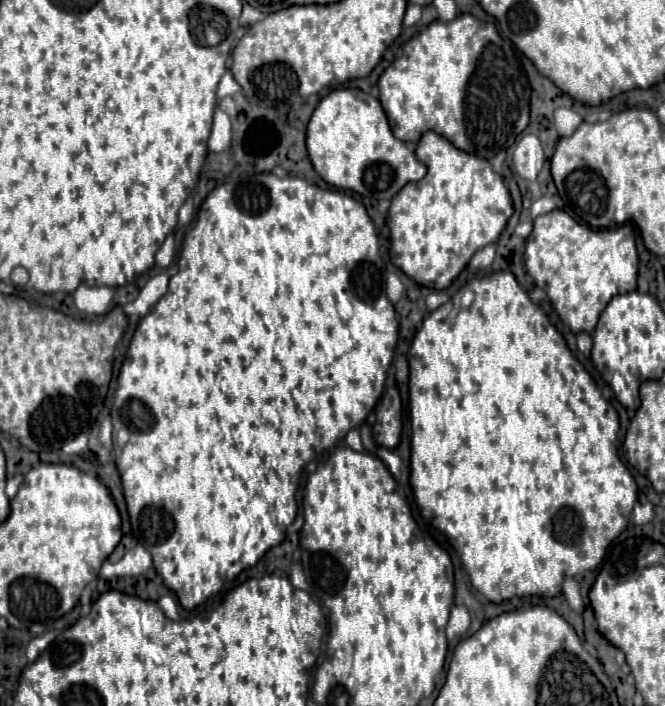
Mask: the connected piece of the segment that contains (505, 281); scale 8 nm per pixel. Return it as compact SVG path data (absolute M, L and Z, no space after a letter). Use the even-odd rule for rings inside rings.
M492 272L472 278L452 297L452 301L424 318L422 326L414 334L408 358L412 426L410 484L420 508L420 516L424 522L428 522L432 516L432 526L442 534L446 532L450 546L460 554L462 566L470 576L470 584L482 596L486 596L486 600L498 604L514 596L556 596L562 590L564 574L576 576L584 574L586 570L594 570L602 562L610 542L630 524L630 512L636 504L638 488L632 474L618 458L618 414L598 392L594 380L568 350L562 334L550 324L548 316L528 298L526 290L520 288L512 272Z

